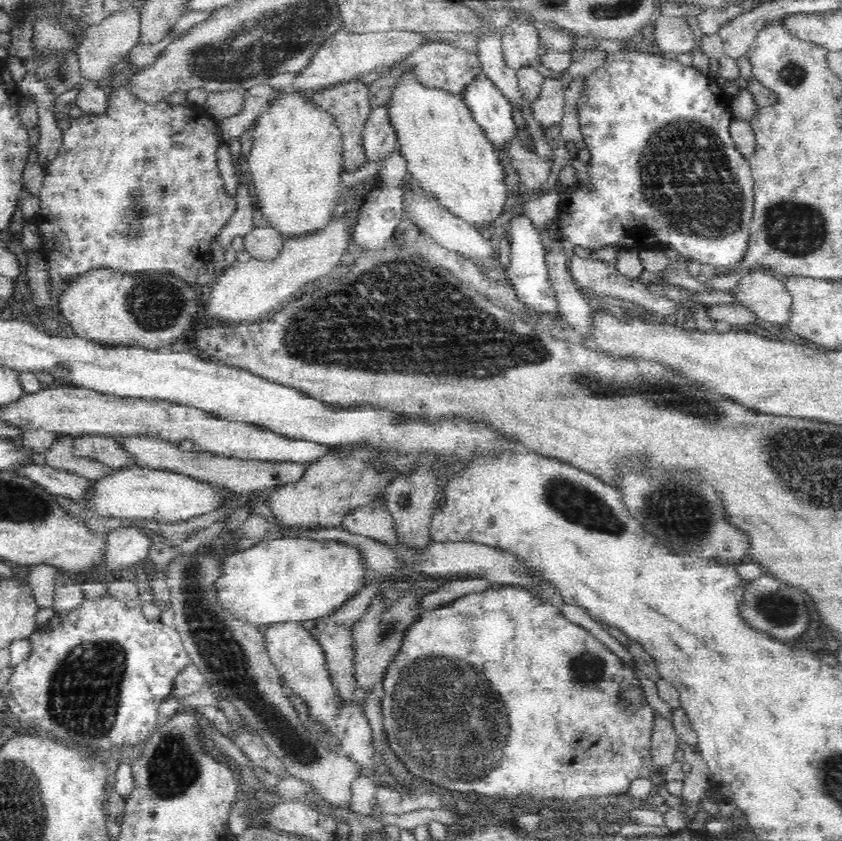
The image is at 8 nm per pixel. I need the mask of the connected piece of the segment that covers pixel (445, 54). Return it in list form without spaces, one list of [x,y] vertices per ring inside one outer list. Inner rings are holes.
[[[442,40],[424,41],[419,47],[409,52],[400,62],[395,62],[389,68],[388,72],[382,72],[378,80],[374,80],[368,86],[368,96],[371,108],[390,102],[392,92],[399,86],[401,79],[405,75],[412,75],[420,85],[428,89],[437,89],[449,92],[455,95],[462,95],[464,88],[468,88],[476,76],[480,74],[481,62],[478,60],[477,54],[468,52],[459,47],[457,44],[452,45]]]

